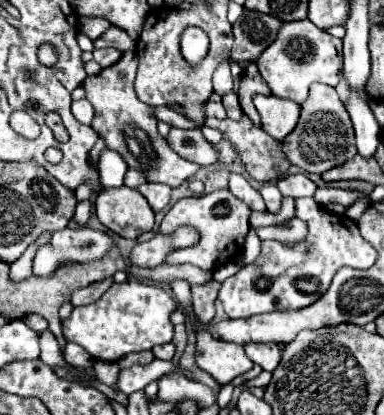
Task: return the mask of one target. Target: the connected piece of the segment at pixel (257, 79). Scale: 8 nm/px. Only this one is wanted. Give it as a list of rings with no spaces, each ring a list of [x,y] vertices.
[[[249,62],[247,68],[243,70],[241,82],[239,82],[239,104],[241,104],[243,112],[251,118],[251,122],[253,122],[255,126],[261,126],[259,114],[257,114],[257,110],[255,110],[255,106],[253,106],[253,94],[265,94],[265,96],[269,96],[271,90],[269,90],[269,86],[265,84],[265,80],[261,78],[255,62]]]

